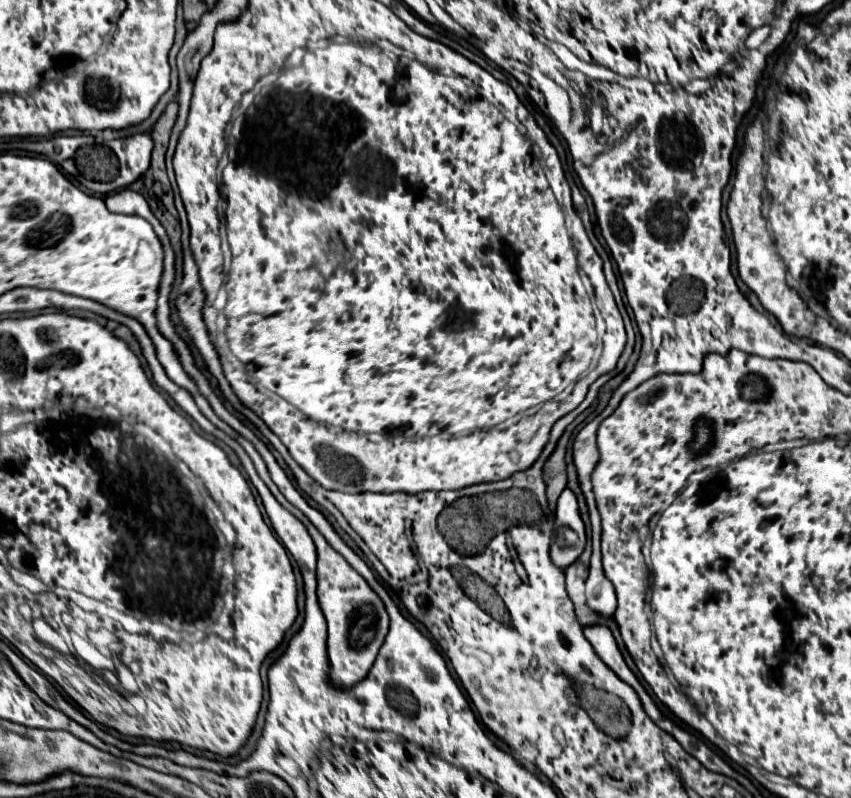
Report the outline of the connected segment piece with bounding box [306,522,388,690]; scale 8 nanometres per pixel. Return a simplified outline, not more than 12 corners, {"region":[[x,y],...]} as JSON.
{"region":[[306,524],[318,550],[330,684],[366,678],[388,632],[384,602]]}

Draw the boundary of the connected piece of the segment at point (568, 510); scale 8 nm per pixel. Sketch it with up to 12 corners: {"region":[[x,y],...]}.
{"region":[[570,488],[558,498],[550,542],[552,562],[570,566],[586,534],[578,498]]}

